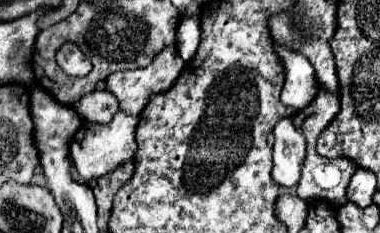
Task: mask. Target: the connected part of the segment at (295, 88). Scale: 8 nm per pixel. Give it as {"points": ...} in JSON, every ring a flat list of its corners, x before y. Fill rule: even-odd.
{"points":[[275,45,275,49,285,67,285,85,281,93,281,103,293,107,295,111,301,111,303,107,307,107,307,103,311,103,311,99,315,99,319,91,315,83,313,65,309,63,307,57,287,51,285,47]]}

